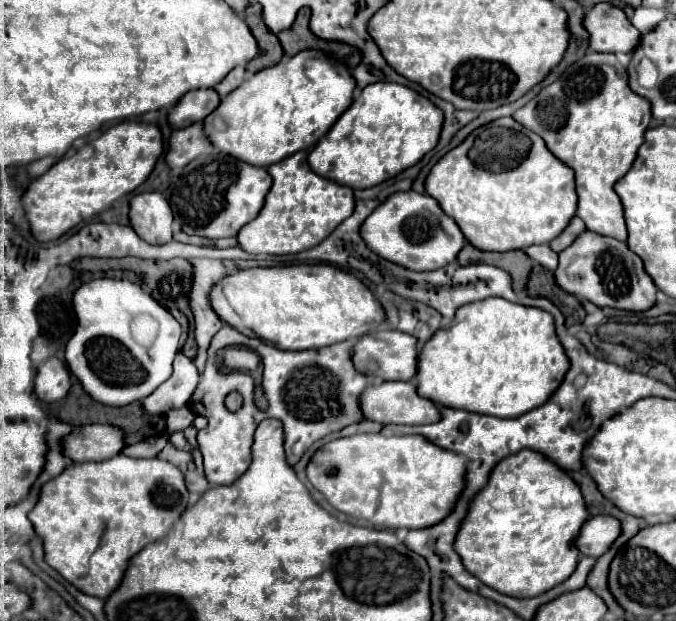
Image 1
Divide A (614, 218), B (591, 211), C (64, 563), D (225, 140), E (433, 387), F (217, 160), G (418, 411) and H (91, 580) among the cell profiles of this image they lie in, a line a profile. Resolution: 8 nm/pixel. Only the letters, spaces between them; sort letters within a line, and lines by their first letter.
A B
C H
D
E
F
G

